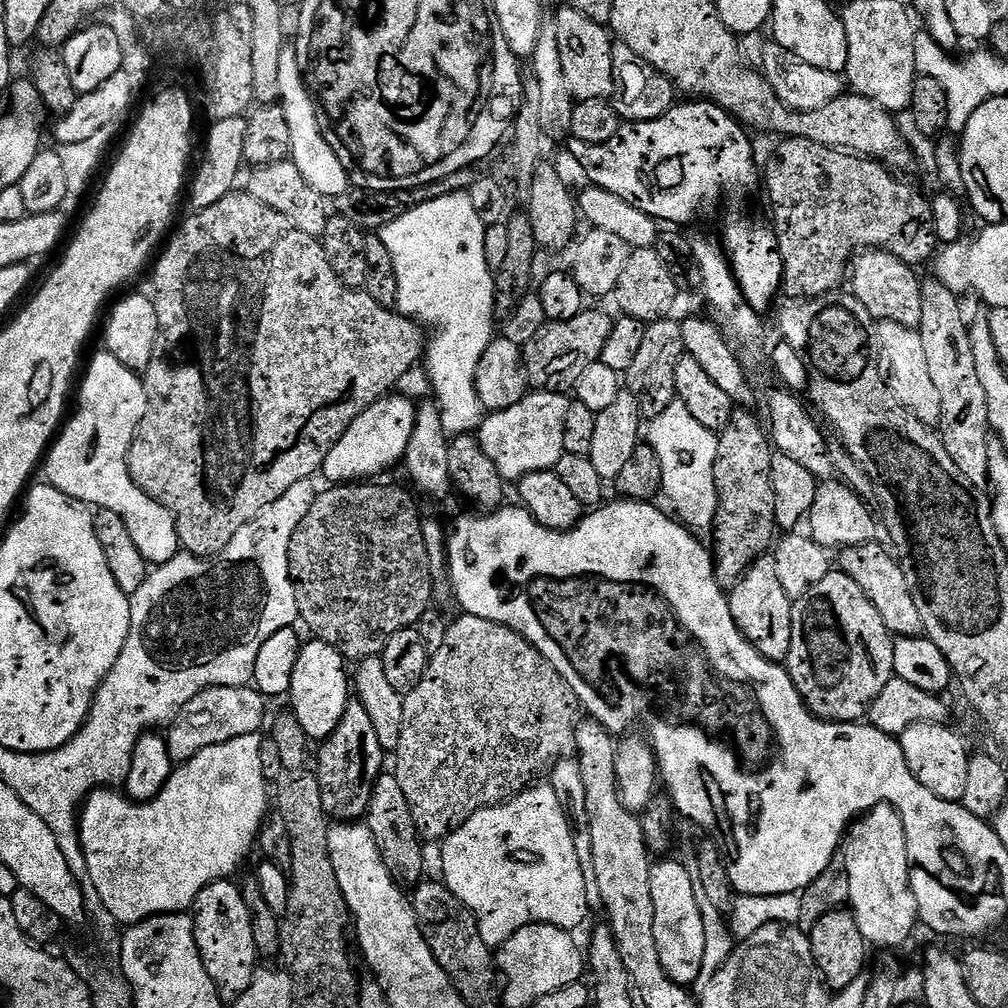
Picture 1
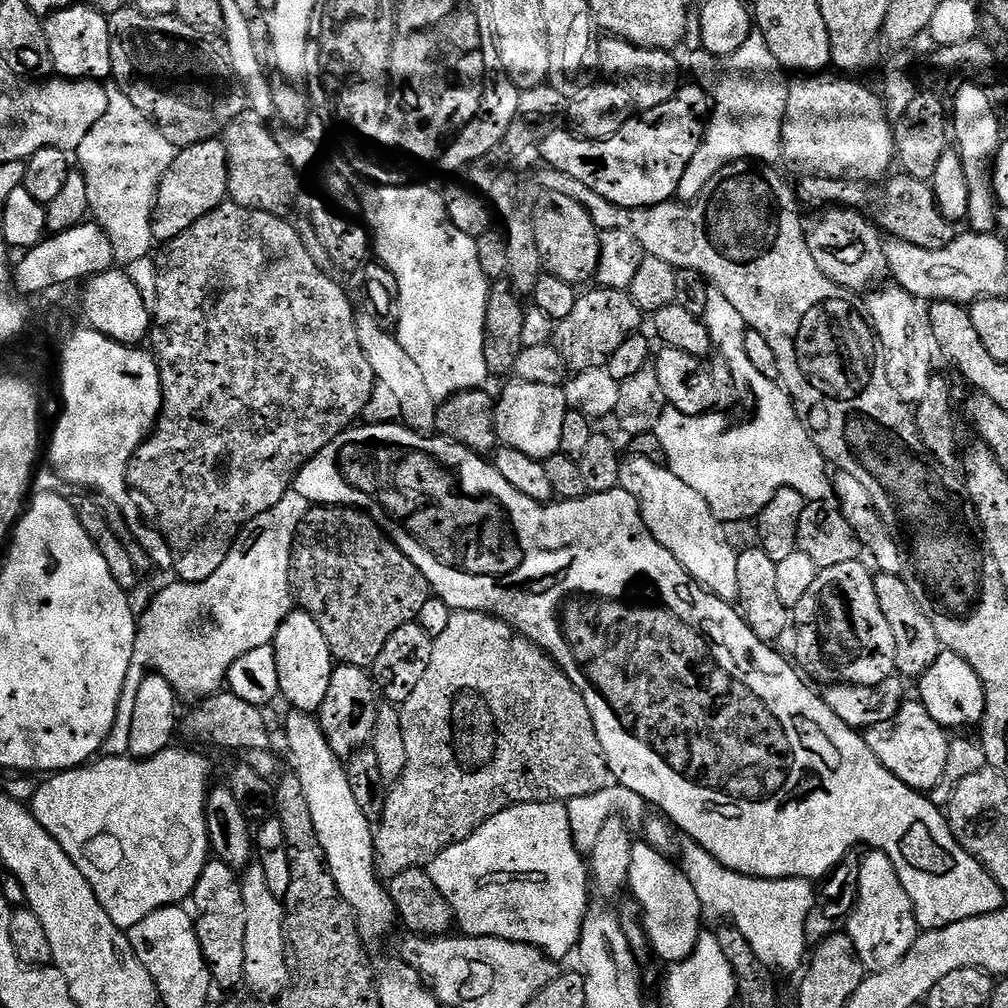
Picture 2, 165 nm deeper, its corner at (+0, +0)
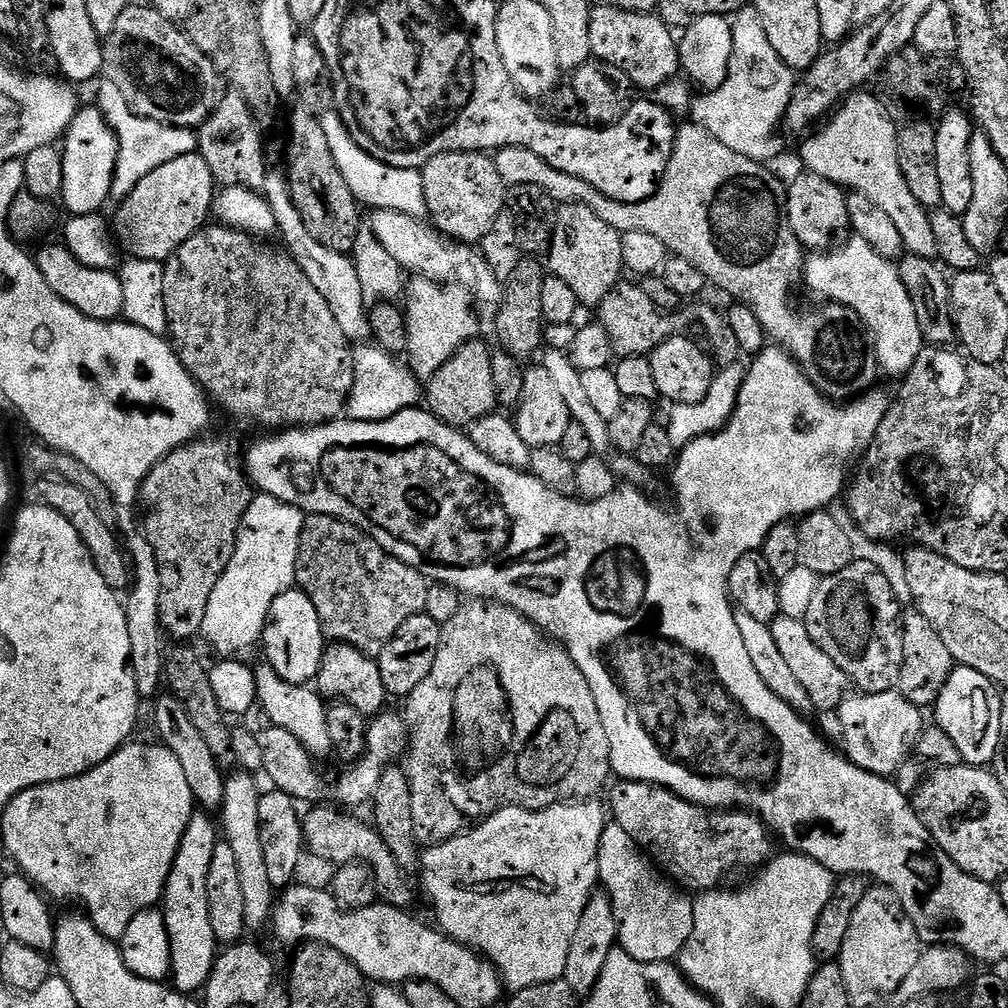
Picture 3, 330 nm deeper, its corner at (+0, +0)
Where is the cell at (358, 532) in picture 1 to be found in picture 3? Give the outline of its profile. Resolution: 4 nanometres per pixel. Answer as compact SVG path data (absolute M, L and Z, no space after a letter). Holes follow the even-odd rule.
M305 515L296 559L296 584L318 610L329 641L349 644L376 658L406 618L421 615L429 579L414 566L391 556L372 536L338 516Z

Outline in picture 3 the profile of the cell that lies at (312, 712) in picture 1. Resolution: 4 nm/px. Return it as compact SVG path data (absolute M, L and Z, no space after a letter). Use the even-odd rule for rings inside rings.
M289 590L278 597L268 615L268 624L262 637L263 659L278 674L291 684L311 685L322 666L326 647L324 628L314 610L314 602L305 592Z

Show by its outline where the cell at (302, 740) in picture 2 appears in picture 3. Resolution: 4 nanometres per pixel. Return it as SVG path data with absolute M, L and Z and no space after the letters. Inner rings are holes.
M267 662L261 663L261 668L255 669L256 673L256 699L259 707L264 707L264 712L268 715L267 723L274 728L290 730L298 742L313 758L321 758L327 752L333 751L330 742L330 730L326 726L328 708L323 696L315 687L303 684L291 684L286 682L286 678L278 678L275 670Z

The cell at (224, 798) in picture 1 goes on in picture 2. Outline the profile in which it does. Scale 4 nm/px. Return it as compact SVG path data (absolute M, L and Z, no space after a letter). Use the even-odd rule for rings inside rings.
M179 746L162 750L162 754L154 754L154 758L145 760L133 760L129 755L104 756L93 759L87 766L70 768L67 772L49 775L45 779L48 781L33 794L32 800L30 799L30 807L34 818L56 839L58 846L62 846L62 850L66 850L66 854L70 854L70 862L74 862L74 866L78 866L78 870L82 870L82 878L86 878L86 882L90 882L98 902L102 902L102 910L106 910L106 914L110 914L110 922L114 922L114 926L127 930L138 926L138 922L142 922L142 918L146 918L158 910L183 905L196 888L198 878L210 859L204 802L210 791L208 779L211 776L212 768L208 765L206 757L199 756L196 752L187 752L186 749L179 748Z

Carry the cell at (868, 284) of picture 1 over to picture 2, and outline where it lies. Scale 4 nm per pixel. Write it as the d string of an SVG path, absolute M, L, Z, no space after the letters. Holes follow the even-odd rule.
M832 206L821 216L824 217L813 228L811 225L806 235L810 254L814 254L814 262L818 262L818 270L822 270L826 278L830 278L838 286L860 294L871 289L875 280L889 275L888 259L884 253L885 237L881 229L863 211Z

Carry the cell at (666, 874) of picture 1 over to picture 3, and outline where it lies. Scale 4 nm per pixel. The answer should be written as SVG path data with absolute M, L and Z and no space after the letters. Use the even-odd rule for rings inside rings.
M614 822L605 823L602 842L600 843L599 883L611 899L615 917L619 922L619 945L626 950L636 961L644 963L667 963L684 949L694 928L693 899L682 891L671 879L668 879L659 867L649 858L642 848L637 846L634 838L622 830Z

